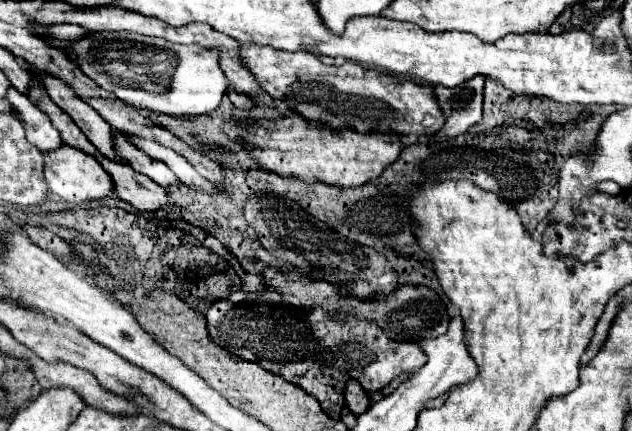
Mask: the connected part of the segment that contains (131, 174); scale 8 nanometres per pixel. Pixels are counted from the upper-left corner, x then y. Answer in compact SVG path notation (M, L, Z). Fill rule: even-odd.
M98 158L100 164L110 172L118 198L132 204L138 212L156 212L168 208L168 194L162 186L154 184L148 176L138 174L132 166L116 160Z

